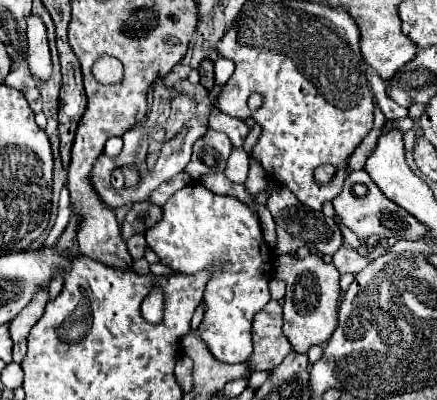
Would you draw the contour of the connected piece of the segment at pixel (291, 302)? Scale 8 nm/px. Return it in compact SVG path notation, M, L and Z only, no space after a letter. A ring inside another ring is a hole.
M284 254L276 258L274 278L286 282L284 298L284 334L296 352L308 352L314 344L324 344L338 324L338 298L340 298L340 272L334 264L326 264L320 256L310 254L300 260Z

